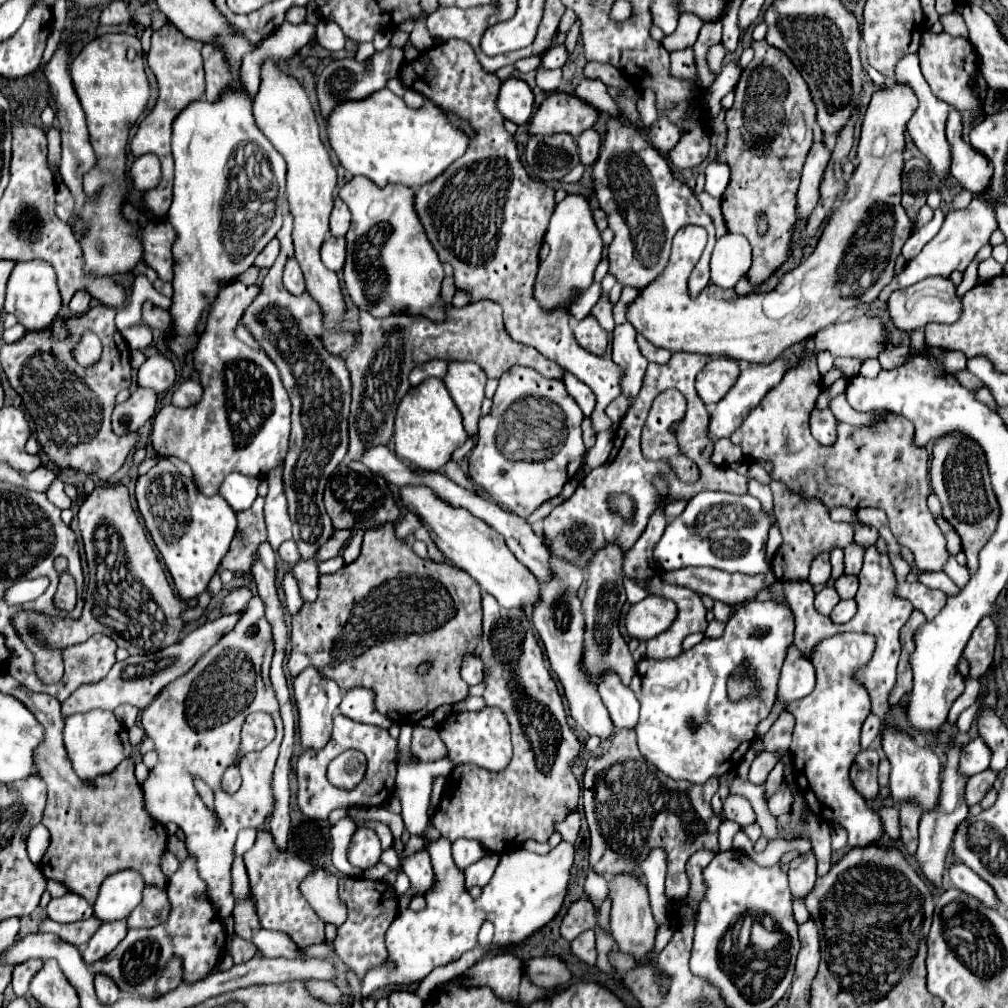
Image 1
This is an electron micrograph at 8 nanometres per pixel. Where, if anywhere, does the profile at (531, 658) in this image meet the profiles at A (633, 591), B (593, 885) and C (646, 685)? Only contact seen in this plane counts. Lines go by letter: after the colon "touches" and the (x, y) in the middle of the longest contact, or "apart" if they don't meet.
A: apart
B: apart
C: apart

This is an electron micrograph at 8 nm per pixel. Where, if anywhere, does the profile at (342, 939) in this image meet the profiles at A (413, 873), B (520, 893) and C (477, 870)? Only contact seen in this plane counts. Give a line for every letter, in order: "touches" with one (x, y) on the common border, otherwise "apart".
A: touches (397, 903)
B: touches (385, 934)
C: apart

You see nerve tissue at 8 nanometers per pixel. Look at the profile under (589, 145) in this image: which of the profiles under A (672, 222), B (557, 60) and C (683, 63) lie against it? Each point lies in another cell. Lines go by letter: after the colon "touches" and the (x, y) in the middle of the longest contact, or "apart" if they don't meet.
A: touches (599, 152)
B: apart
C: apart

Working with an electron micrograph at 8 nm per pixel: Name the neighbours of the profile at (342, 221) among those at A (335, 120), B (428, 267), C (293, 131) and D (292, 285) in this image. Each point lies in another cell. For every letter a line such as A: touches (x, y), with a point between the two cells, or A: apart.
A: apart
B: touches (349, 209)
C: touches (330, 214)
D: apart

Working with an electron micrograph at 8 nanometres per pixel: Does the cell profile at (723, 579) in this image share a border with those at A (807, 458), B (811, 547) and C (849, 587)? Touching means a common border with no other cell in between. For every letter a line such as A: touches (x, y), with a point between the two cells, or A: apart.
A: apart
B: touches (774, 575)
C: apart

